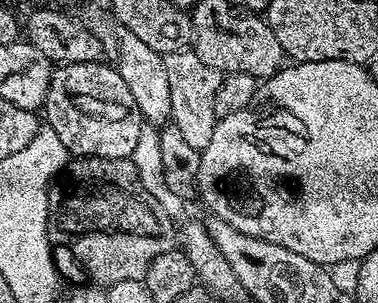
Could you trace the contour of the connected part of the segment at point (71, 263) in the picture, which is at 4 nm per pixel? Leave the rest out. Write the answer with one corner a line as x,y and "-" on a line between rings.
61,180
49,192
48,195
48,231
50,240
54,246
54,260
56,263
56,271
60,274
61,278
68,279
75,273
89,273
93,277
95,284
100,287
109,287
122,280
138,280
143,281
146,271
150,267
150,263
154,259
158,259
158,255
166,255
166,251
177,248
178,245
178,225
170,219
169,215
164,216
164,221
171,221
168,224
168,230
164,233
139,233
133,229
123,229
120,225
108,225
106,227
78,227
73,230
70,227
64,226
64,221
58,219
56,212
60,201
64,201
64,193
68,193
68,181

